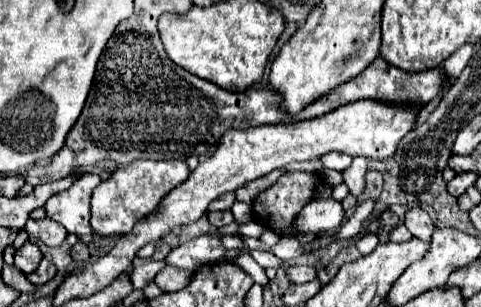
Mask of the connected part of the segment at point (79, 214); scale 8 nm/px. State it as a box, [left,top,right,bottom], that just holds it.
[47,174,101,244]

